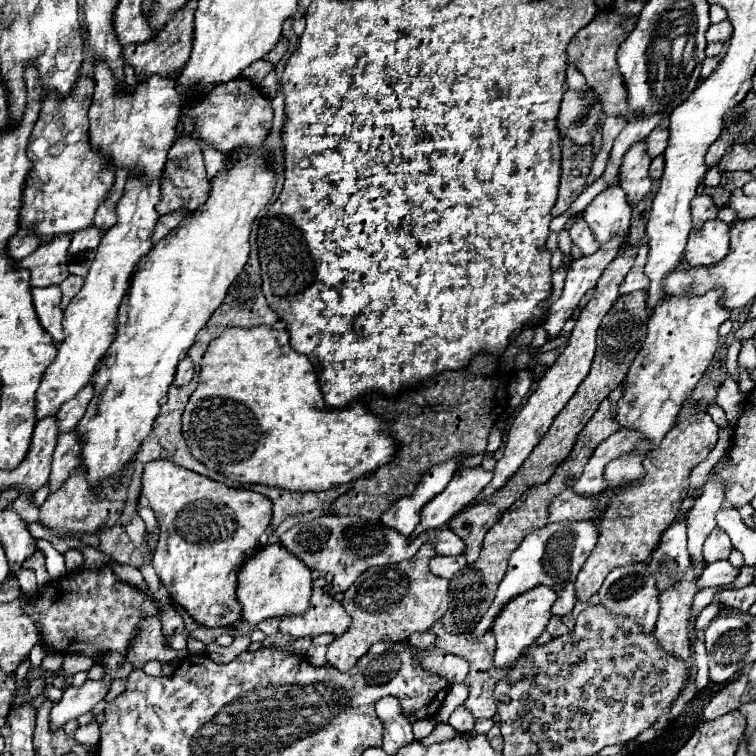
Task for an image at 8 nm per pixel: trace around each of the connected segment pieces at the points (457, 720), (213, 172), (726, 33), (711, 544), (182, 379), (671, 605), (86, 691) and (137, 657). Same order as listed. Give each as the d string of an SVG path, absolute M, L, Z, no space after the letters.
M458 706L454 712L452 712L452 716L450 716L450 726L454 726L460 734L468 734L468 732L472 732L474 730L474 718L470 716L470 712L466 712L466 708L462 708L462 706Z
M204 146L204 160L206 160L206 170L208 170L210 180L214 180L228 164L228 160L210 146Z
M728 20L712 24L708 28L708 32L706 32L706 40L708 42L722 42L722 44L726 44L730 40L730 36L732 36L732 28L730 28Z
M714 528L714 532L708 536L704 542L704 560L706 562L716 562L716 560L726 560L732 552L732 542L728 534L720 528Z
M184 356L184 358L180 360L180 364L178 364L174 384L176 384L176 386L186 386L186 384L192 380L192 376L194 376L194 364L192 364L192 360L190 360L188 356Z
M690 568L690 572L686 572L686 576L678 582L678 588L670 588L670 592L660 596L660 614L654 628L654 638L660 648L688 666L692 666L692 652L686 622L690 616L692 598L698 592L694 582L700 572L702 568Z
M106 674L102 680L86 680L80 688L66 688L60 702L52 706L50 712L50 730L62 728L70 720L78 720L82 714L92 712L94 706L106 696L110 686L110 676Z
M158 618L142 620L140 632L142 636L134 640L134 648L130 648L130 656L126 656L134 668L144 668L146 662L152 662L152 660L168 664L174 658L184 658L188 654L186 650L184 652L170 650L170 646L166 644L166 638L162 636L162 624Z

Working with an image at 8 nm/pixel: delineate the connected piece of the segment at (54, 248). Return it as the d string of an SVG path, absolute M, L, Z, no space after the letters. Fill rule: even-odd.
M54 240L54 244L42 244L36 252L18 262L18 268L30 272L32 288L46 288L60 284L68 276L66 254L70 240Z

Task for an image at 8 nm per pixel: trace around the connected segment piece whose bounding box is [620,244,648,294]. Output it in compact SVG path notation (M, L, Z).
M642 244L638 248L636 258L634 258L634 266L630 268L624 282L620 284L620 294L628 294L628 292L634 292L634 290L646 290L648 288L648 278L644 276L646 256L648 256L648 248L646 248L646 244Z

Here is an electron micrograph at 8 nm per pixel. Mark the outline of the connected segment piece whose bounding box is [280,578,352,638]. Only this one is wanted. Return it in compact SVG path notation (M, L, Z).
M324 578L314 582L314 592L310 600L310 610L302 616L286 616L280 620L280 632L292 638L316 638L320 634L342 636L352 624L352 618L344 610L340 602L336 602L330 594L322 592L326 584Z

